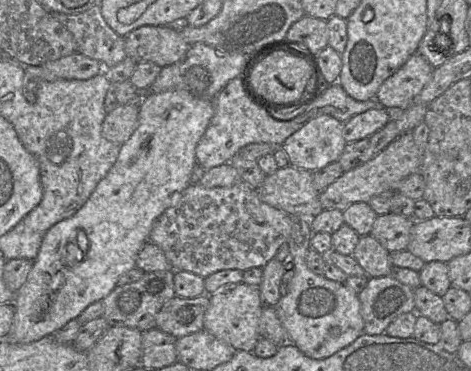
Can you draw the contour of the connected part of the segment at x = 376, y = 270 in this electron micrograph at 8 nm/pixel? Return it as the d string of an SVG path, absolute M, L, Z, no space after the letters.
M371 235L360 236L352 256L370 278L389 276L393 267L391 253Z

